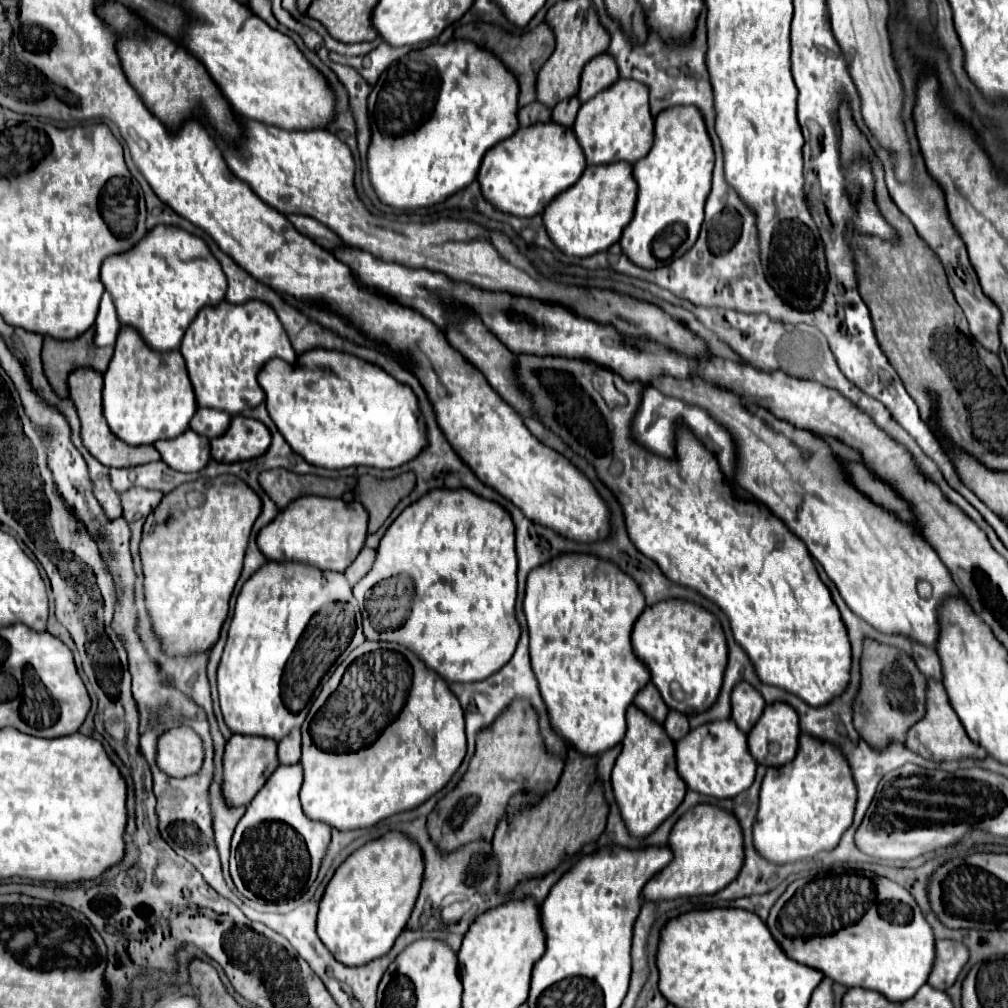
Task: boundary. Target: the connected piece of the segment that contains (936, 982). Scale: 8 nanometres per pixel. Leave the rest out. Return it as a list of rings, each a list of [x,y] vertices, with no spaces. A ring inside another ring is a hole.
[[[936,941],[936,967],[932,967],[928,985],[946,991],[948,987],[954,985],[966,961],[968,961],[966,945],[958,941]]]

